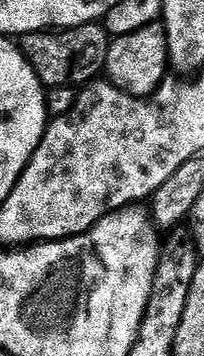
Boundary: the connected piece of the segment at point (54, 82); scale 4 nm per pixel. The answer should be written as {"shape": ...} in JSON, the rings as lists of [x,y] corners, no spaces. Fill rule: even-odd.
{"shape":[[[104,24],[80,25],[74,29],[58,29],[43,33],[26,33],[20,38],[19,48],[37,72],[42,85],[50,90],[84,87],[105,73],[111,38]],[[53,88],[53,89],[52,89]]]}

